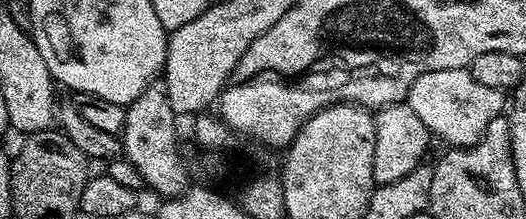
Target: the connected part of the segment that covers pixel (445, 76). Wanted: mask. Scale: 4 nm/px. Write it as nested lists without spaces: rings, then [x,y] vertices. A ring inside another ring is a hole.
[[[465,69],[425,72],[417,76],[405,102],[417,112],[417,116],[421,116],[421,124],[425,124],[438,141],[440,138],[448,142],[448,147],[458,148],[471,146],[482,138],[491,121],[504,113],[503,98],[501,91],[473,80],[470,69]]]

